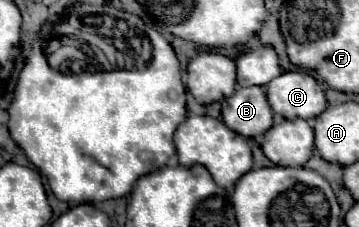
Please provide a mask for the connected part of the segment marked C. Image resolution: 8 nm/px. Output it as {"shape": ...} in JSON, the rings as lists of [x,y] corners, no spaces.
{"shape":[[[282,72],[266,84],[266,96],[272,110],[288,120],[310,120],[326,110],[326,94],[308,72]]]}

